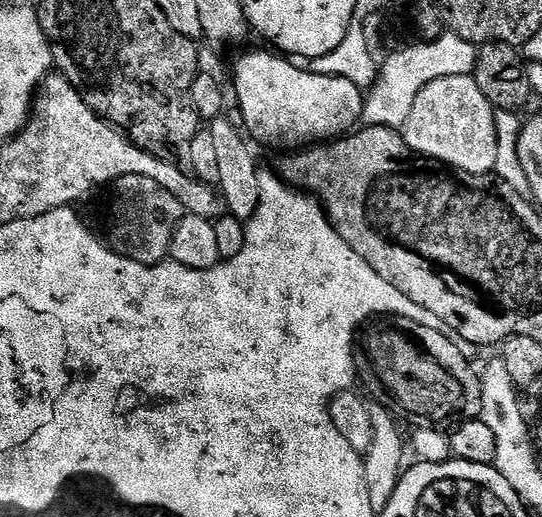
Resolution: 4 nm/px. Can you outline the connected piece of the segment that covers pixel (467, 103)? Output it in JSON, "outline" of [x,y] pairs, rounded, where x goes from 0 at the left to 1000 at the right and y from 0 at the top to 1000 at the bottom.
{"outline":[[[875,145],[806,151],[773,178],[769,197],[742,244],[751,279],[777,302],[793,302],[832,325],[895,340],[913,333],[919,259],[915,209],[887,182]]]}

